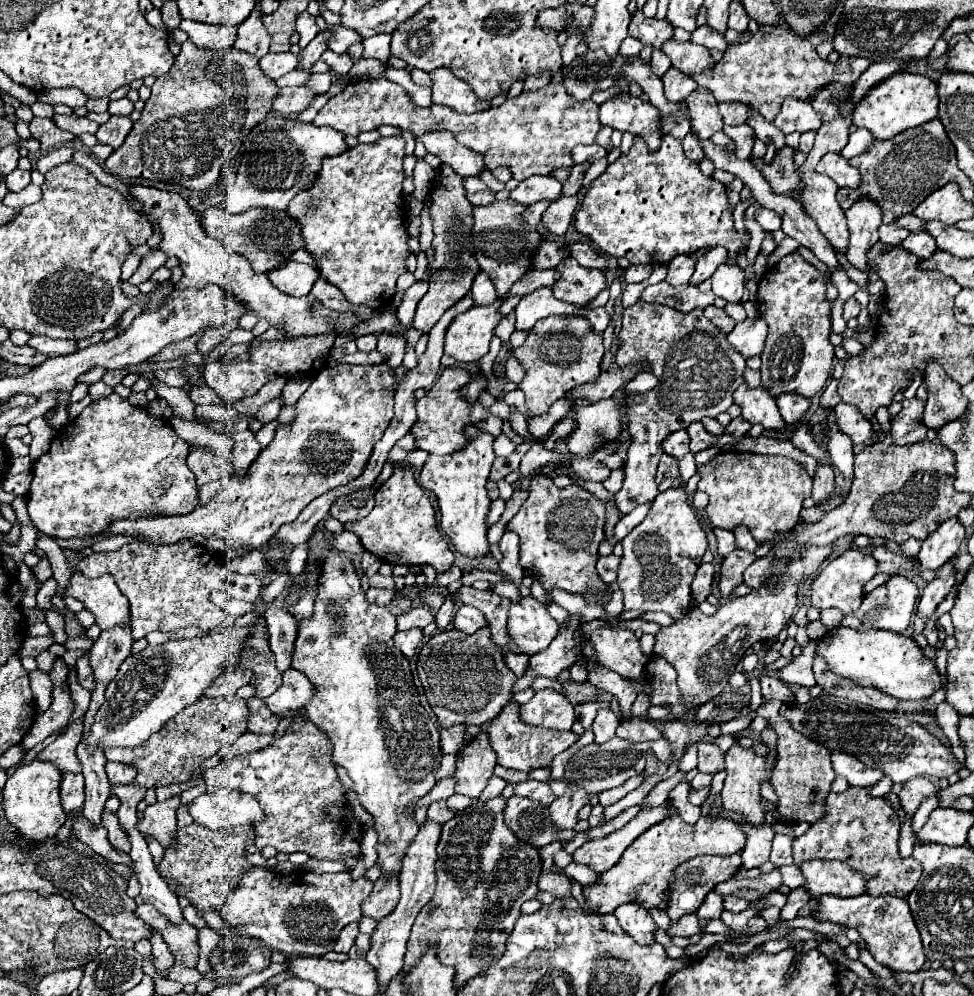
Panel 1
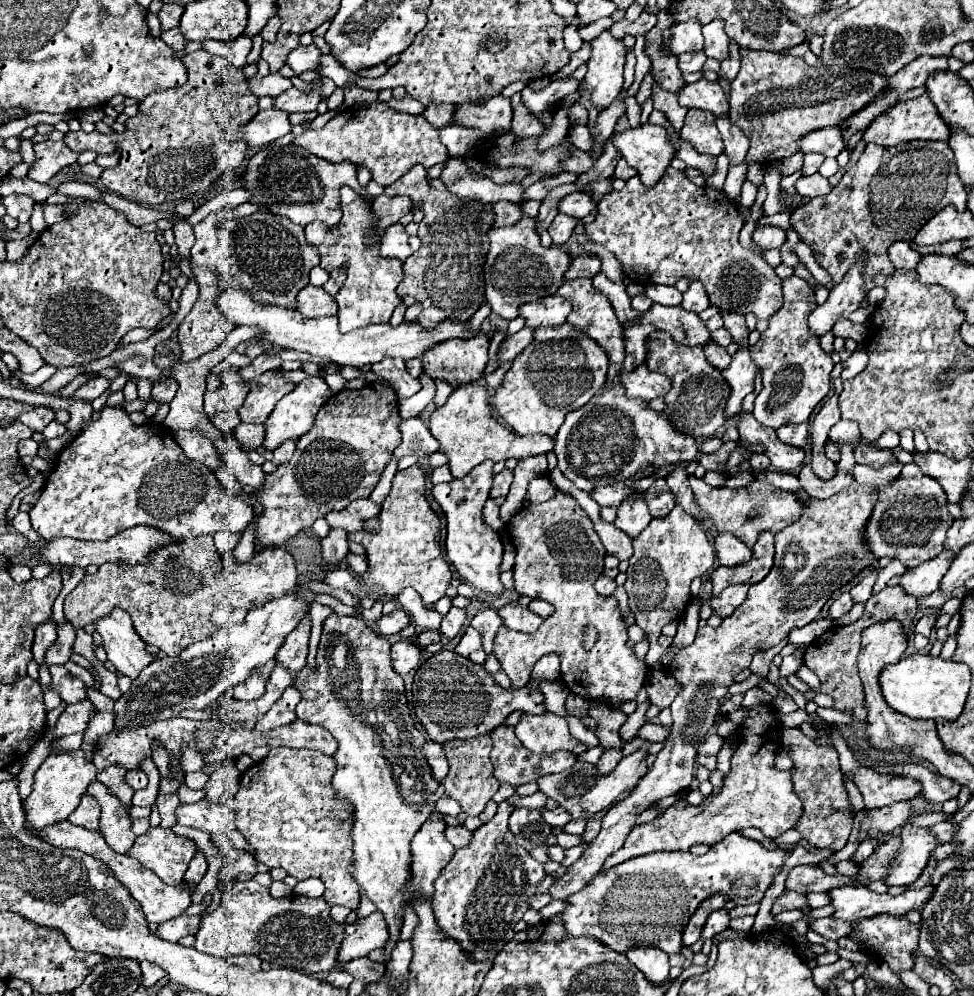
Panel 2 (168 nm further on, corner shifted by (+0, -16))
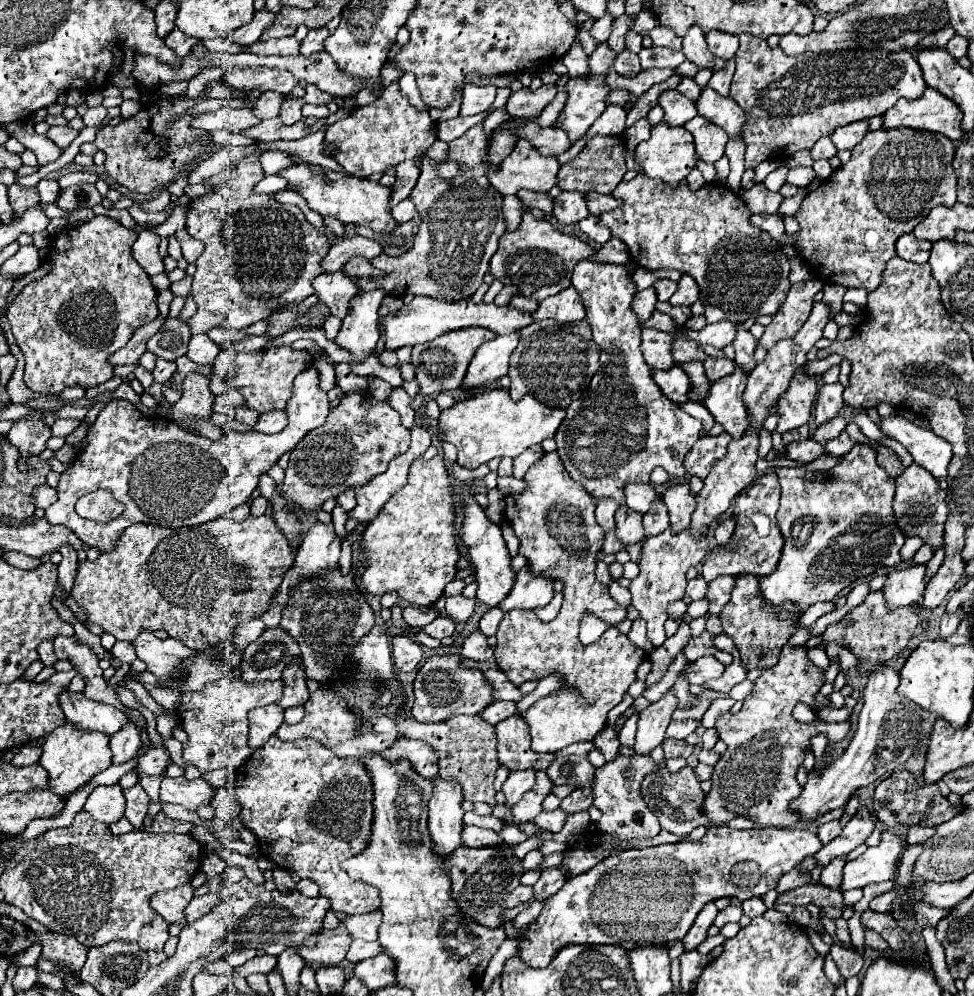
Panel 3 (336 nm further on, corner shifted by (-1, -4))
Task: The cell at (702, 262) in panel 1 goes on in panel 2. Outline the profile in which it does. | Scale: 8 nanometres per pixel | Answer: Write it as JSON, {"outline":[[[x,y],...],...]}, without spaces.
{"outline":[[[692,280],[690,288],[684,292],[682,308],[692,310],[692,312],[702,312],[706,306],[710,306],[710,300],[708,300],[704,284],[700,280]]]}

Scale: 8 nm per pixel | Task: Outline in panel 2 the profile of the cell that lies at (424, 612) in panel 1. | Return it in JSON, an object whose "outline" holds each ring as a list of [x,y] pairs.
{"outline":[[[424,630],[416,636],[420,648],[426,648],[428,644],[434,644],[434,642],[440,642],[440,632],[438,630]]]}

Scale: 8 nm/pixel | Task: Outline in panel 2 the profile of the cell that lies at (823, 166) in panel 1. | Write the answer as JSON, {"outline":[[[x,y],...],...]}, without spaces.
{"outline":[[[816,172],[812,176],[802,176],[796,182],[796,192],[802,196],[808,196],[808,198],[816,198],[816,196],[826,196],[828,192],[832,192],[832,186],[824,176],[820,176]]]}

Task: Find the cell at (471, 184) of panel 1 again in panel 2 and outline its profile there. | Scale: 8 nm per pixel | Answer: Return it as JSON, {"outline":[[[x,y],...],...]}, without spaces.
{"outline":[[[512,202],[490,204],[490,212],[494,214],[494,226],[510,226],[522,218],[520,206]]]}

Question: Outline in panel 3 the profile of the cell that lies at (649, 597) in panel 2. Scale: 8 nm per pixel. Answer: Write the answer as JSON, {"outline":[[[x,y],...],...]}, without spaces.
{"outline":[[[671,530],[663,532],[663,536],[655,536],[651,540],[643,540],[643,556],[639,562],[639,576],[631,580],[631,594],[633,594],[633,606],[639,610],[641,618],[647,622],[647,636],[653,642],[655,648],[659,648],[665,642],[665,620],[667,620],[667,604],[681,600],[685,594],[685,572],[691,566],[701,564],[701,560],[707,554],[707,536],[703,540],[691,540],[691,534],[687,530],[679,534],[671,534]]]}

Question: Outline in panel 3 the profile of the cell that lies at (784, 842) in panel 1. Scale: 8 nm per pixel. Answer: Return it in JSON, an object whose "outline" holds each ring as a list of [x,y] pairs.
{"outline":[[[833,820],[833,822],[827,822],[819,828],[819,838],[823,844],[829,844],[839,832],[841,832],[841,824],[839,824],[839,820]]]}

